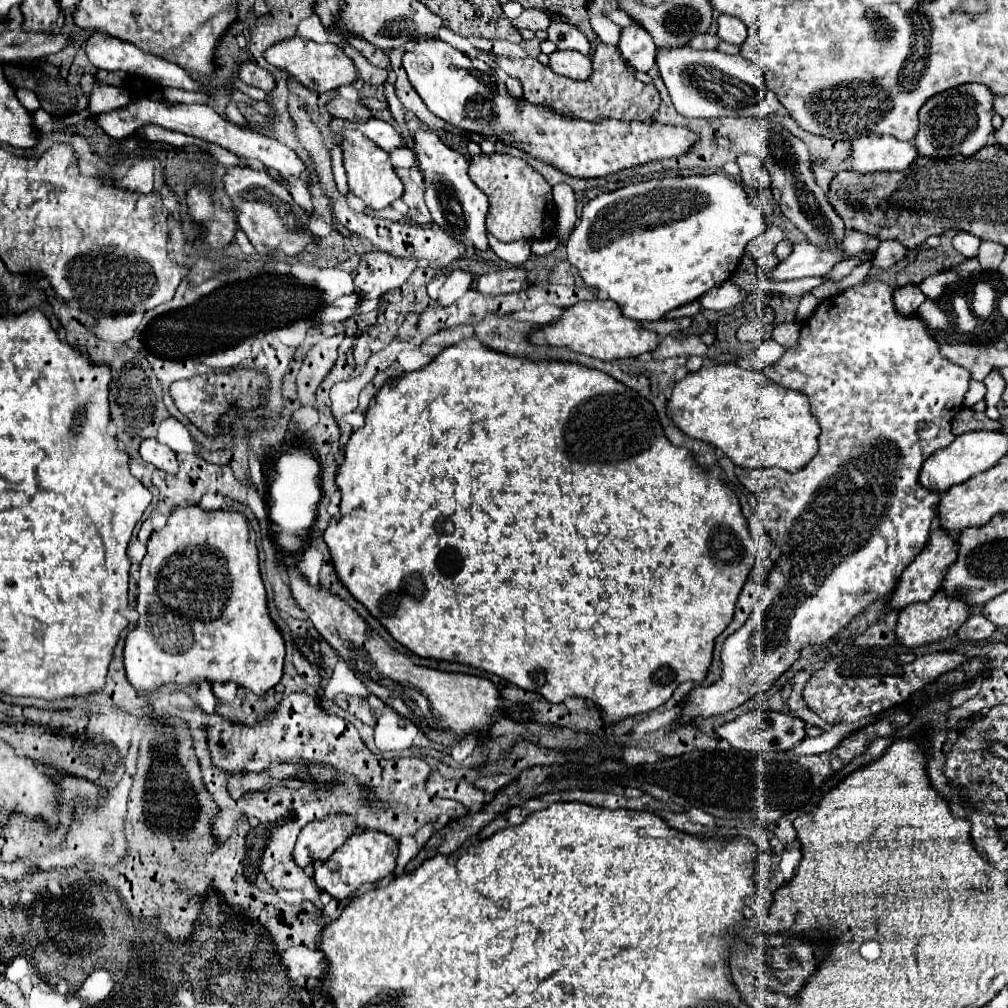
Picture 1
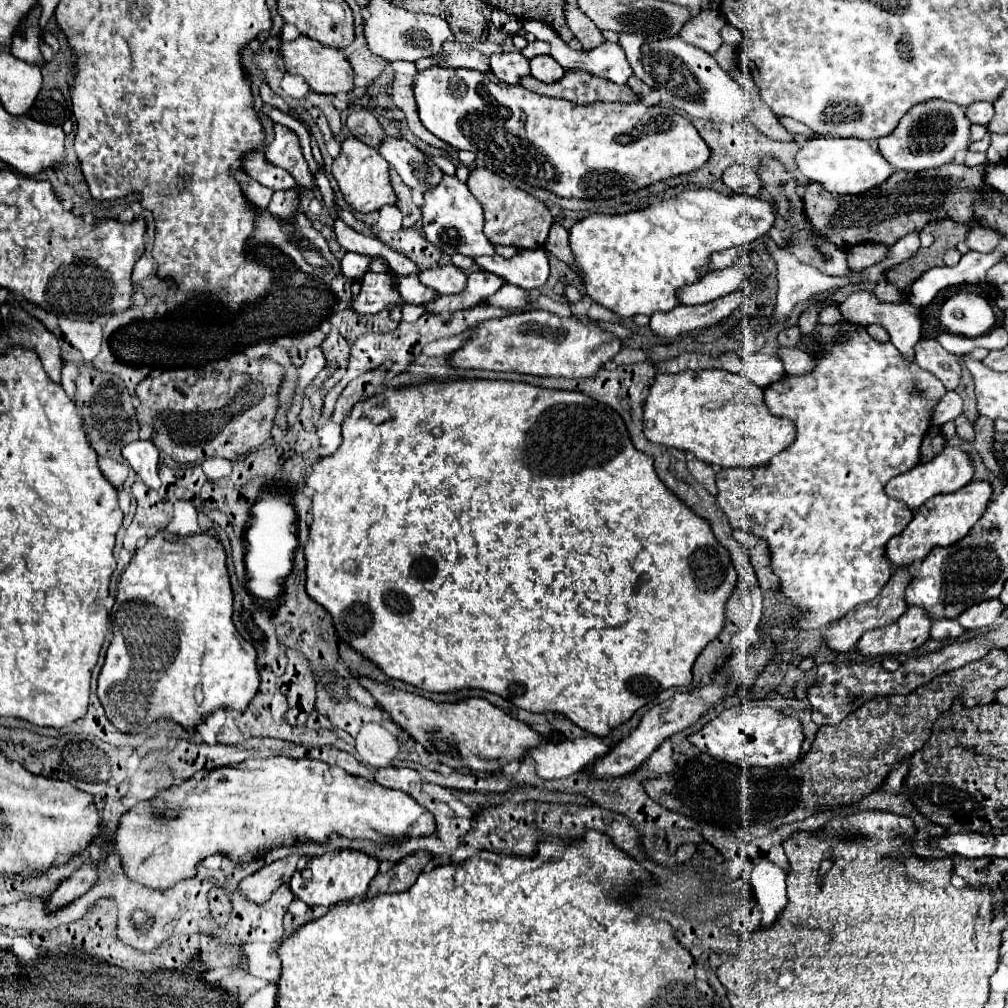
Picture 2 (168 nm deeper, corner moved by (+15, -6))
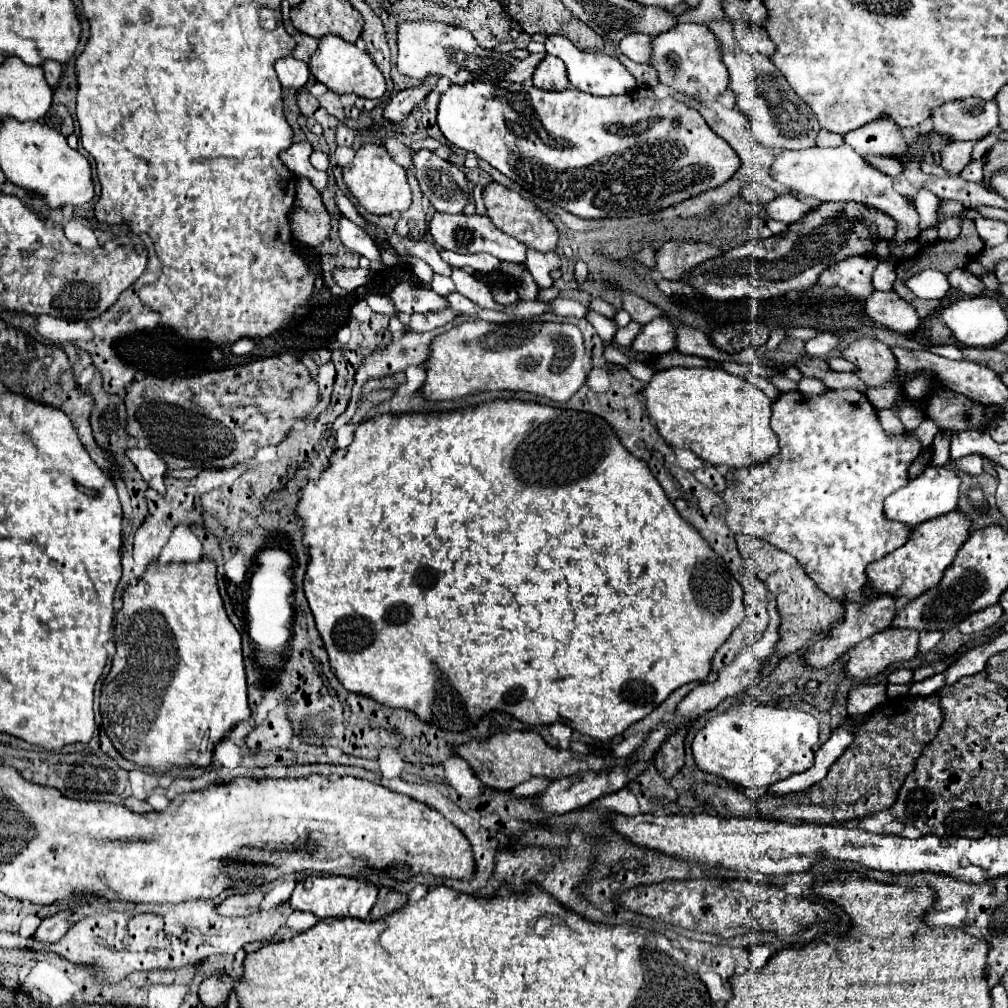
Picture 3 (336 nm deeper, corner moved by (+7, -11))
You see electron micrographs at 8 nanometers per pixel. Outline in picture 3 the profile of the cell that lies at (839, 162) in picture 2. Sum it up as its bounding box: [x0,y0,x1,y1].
[770,146,920,248]

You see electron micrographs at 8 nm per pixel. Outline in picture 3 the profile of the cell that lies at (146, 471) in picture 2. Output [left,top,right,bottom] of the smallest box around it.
[126,448,166,494]

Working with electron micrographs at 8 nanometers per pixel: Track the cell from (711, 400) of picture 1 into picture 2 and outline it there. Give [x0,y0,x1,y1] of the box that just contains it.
[644,369,796,467]

